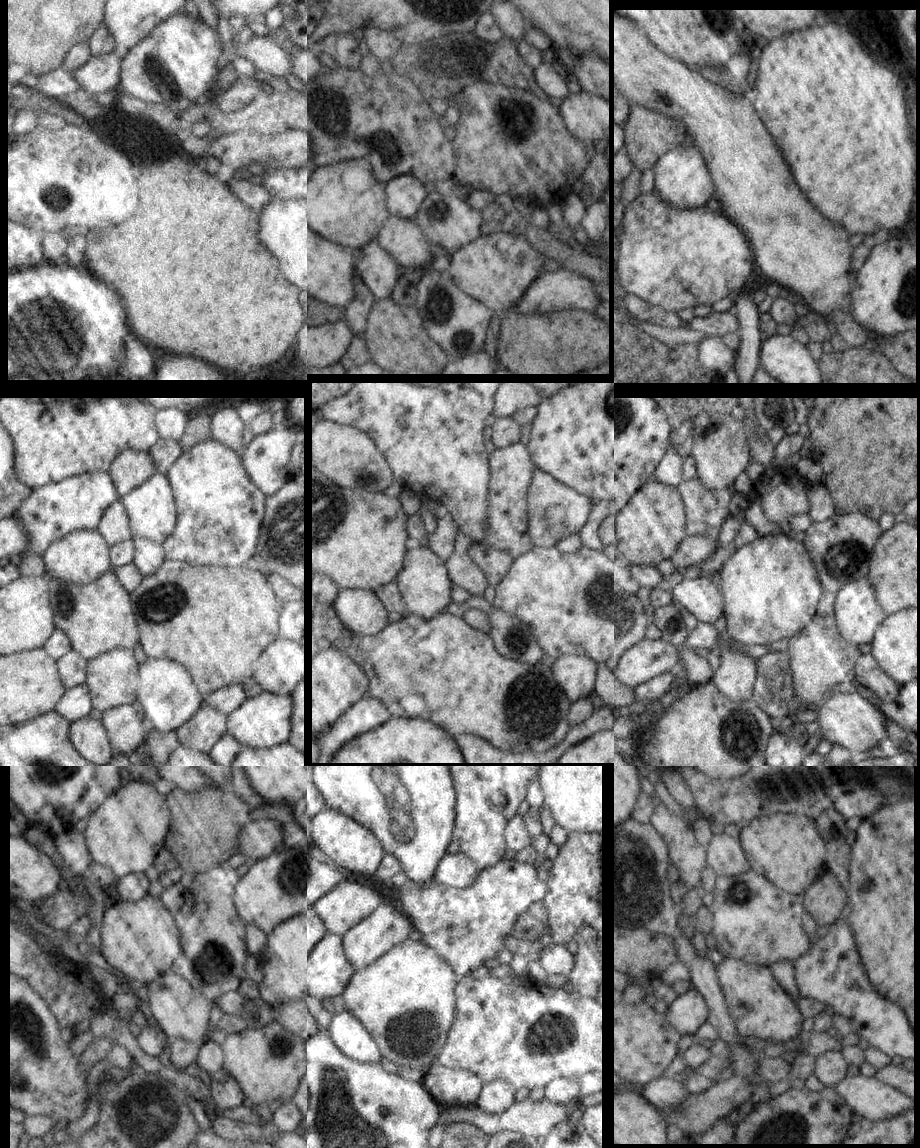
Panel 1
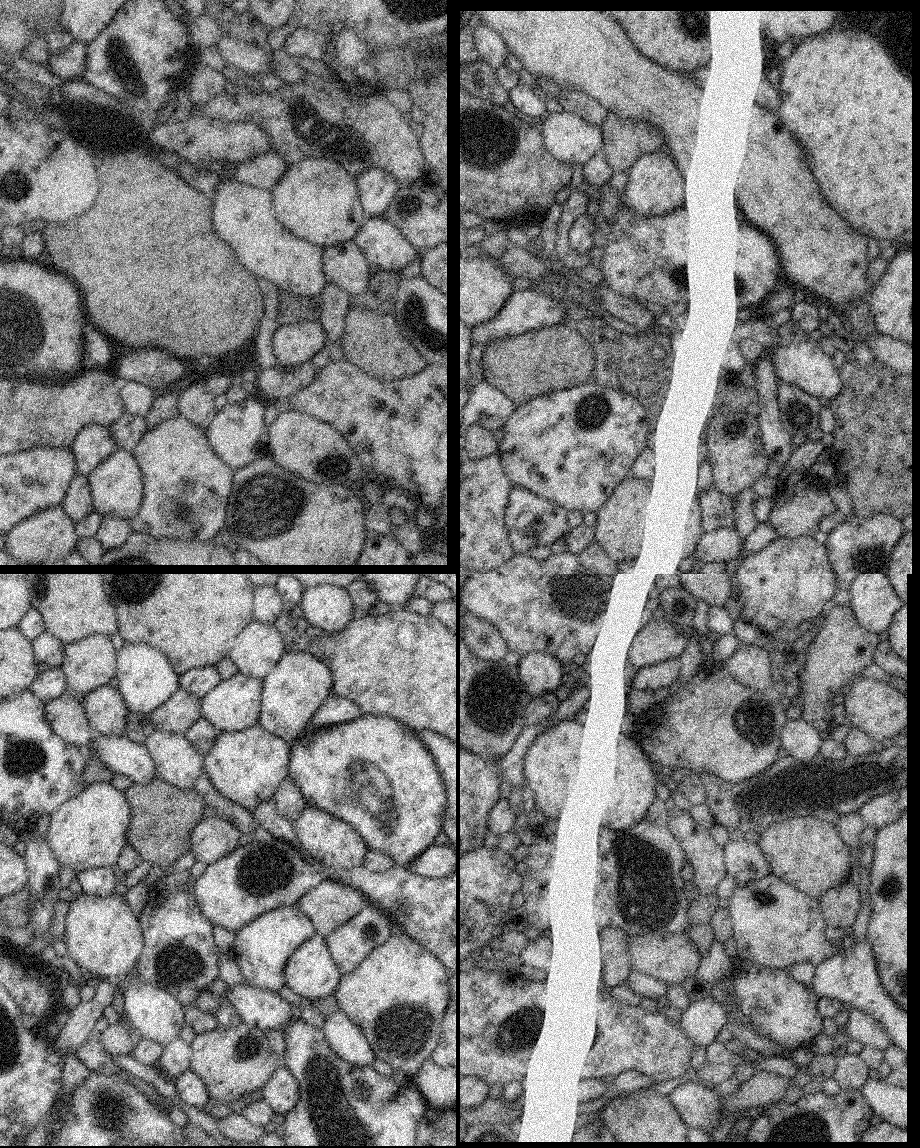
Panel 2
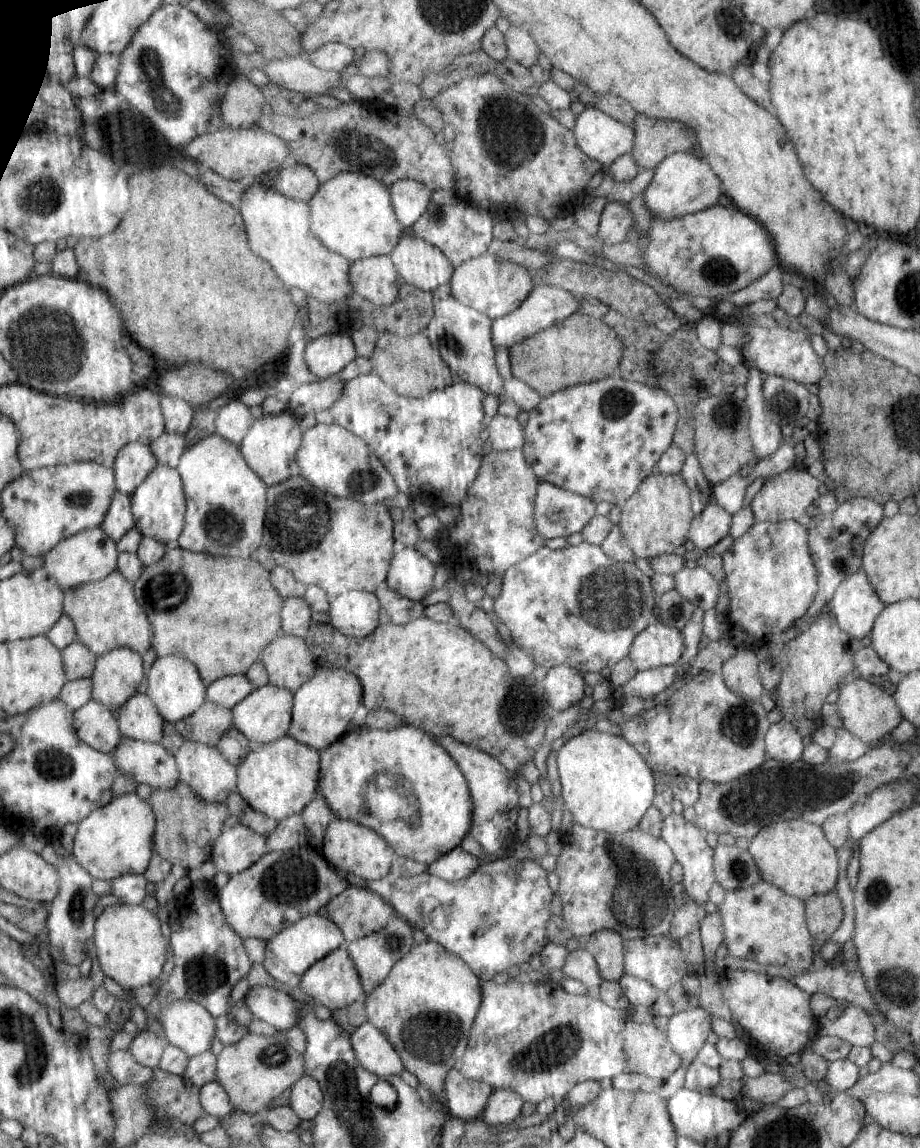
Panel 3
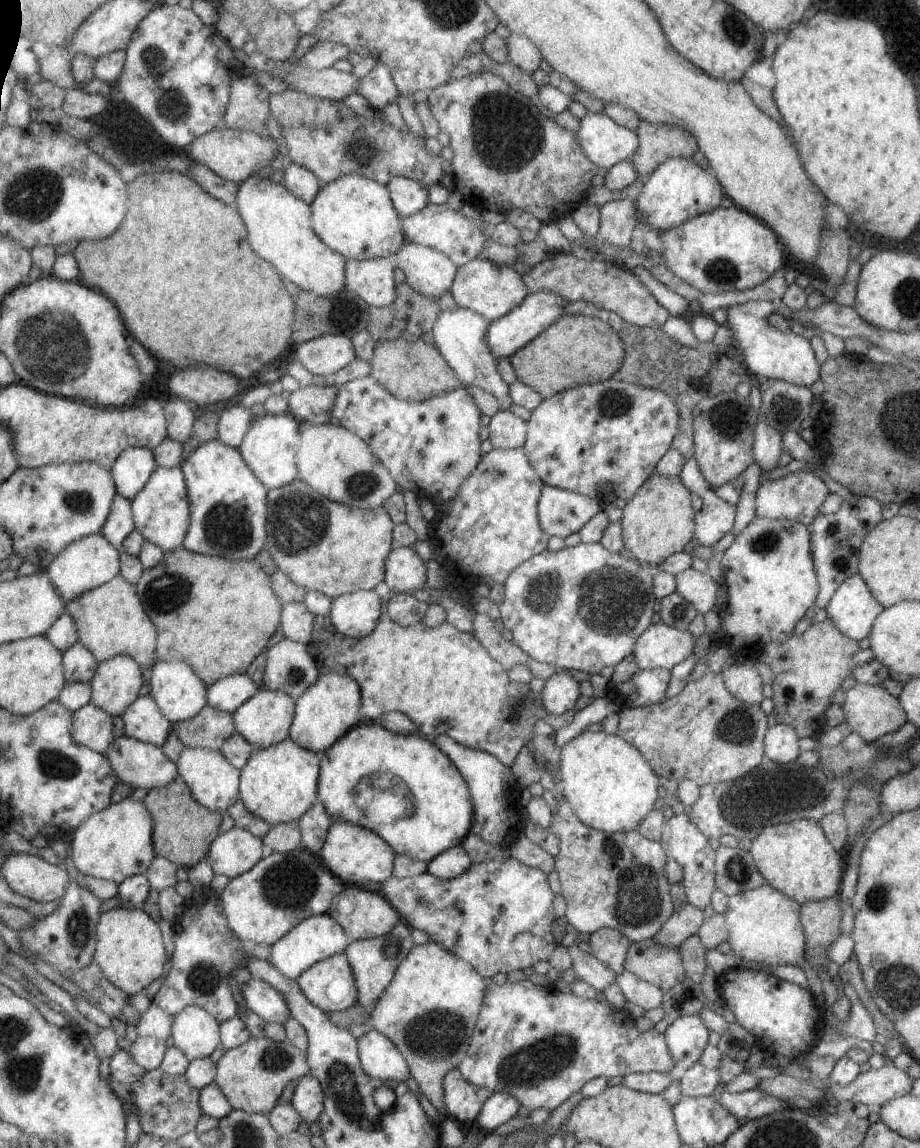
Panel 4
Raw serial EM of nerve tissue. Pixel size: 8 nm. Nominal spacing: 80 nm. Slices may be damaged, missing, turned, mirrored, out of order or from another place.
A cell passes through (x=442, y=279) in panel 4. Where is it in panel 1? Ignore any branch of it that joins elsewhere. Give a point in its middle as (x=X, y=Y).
(x=401, y=238)

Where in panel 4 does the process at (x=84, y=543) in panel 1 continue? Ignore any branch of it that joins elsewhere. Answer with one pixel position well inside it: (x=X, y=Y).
(x=85, y=564)

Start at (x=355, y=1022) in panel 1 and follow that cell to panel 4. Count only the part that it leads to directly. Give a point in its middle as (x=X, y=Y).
(x=379, y=1058)

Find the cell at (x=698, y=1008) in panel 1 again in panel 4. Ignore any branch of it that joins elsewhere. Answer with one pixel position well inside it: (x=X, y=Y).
(x=687, y=1038)

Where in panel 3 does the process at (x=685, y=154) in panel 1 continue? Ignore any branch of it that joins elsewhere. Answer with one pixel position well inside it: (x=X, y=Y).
(x=682, y=185)

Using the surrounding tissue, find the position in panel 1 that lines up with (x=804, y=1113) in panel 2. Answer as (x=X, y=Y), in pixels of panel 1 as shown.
(x=787, y=1111)

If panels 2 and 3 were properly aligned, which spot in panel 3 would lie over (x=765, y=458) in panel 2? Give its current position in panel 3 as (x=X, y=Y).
(x=750, y=443)

